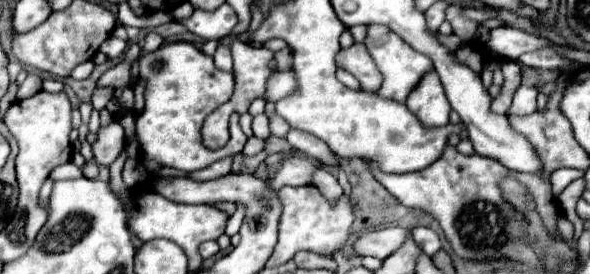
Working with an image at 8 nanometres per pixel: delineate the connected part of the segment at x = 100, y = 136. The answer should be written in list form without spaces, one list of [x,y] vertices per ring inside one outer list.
[[[112,119],[108,125],[100,127],[96,133],[96,141],[92,143],[92,153],[98,165],[112,165],[122,153],[125,143],[122,125]]]

